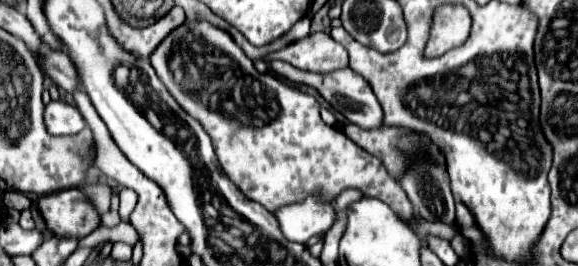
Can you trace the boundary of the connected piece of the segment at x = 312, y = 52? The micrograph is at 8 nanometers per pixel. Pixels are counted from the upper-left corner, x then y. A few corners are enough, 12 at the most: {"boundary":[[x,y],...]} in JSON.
{"boundary":[[321,32],[269,54],[321,74],[347,66],[347,50]]}

